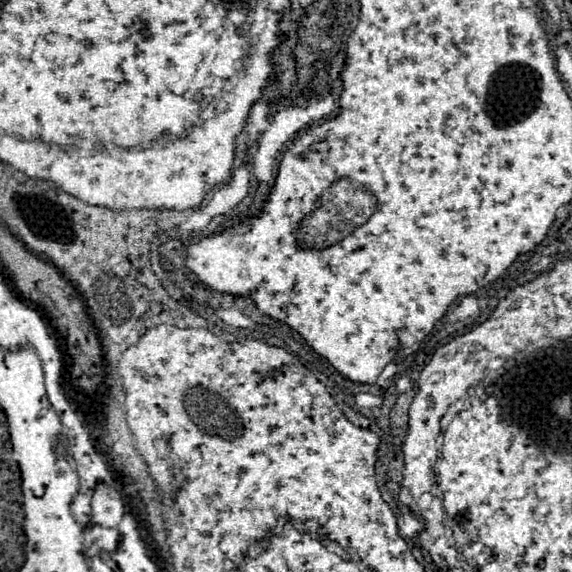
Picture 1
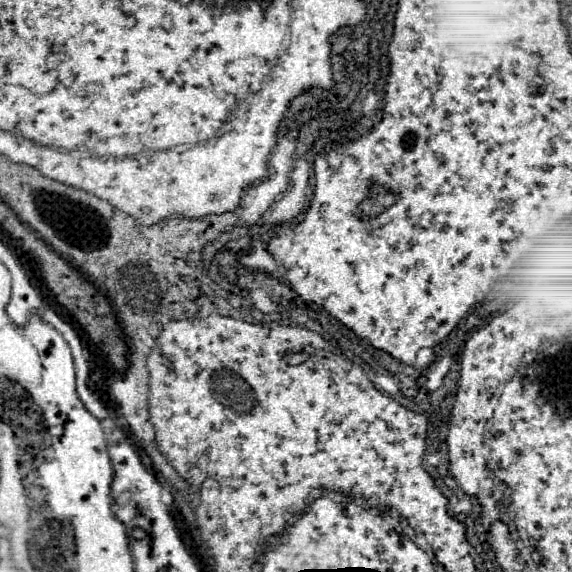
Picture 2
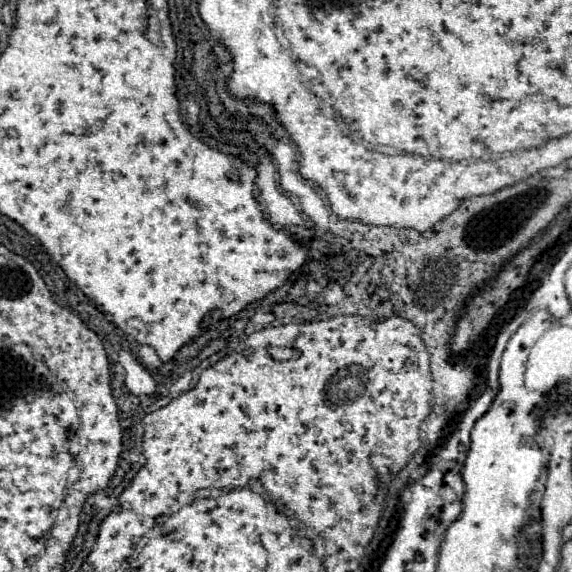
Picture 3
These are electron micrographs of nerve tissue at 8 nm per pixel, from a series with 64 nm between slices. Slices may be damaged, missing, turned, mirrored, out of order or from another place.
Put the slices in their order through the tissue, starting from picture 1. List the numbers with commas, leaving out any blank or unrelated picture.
1, 2, 3

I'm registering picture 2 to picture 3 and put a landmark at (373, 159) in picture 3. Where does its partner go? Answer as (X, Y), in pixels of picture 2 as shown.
(198, 159)

